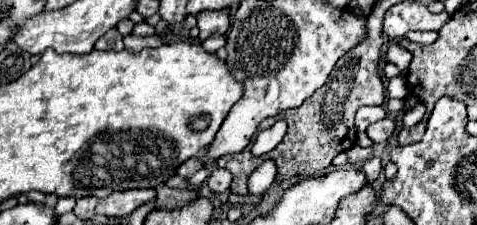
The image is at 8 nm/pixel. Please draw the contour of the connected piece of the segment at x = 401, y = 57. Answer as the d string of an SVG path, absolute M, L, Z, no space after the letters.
M397 42L389 44L389 48L387 48L387 60L393 62L401 72L405 72L405 70L409 68L411 56L413 56L413 54L411 54L407 48L403 48L401 44L397 44Z

